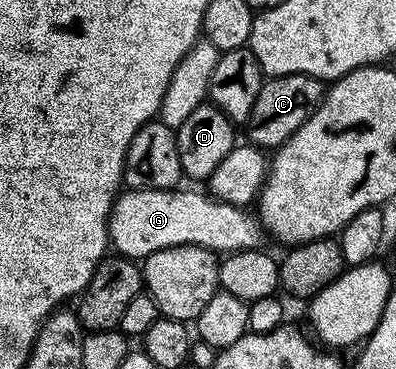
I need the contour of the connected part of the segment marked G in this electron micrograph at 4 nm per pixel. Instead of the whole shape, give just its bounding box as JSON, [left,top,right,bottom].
[107,188,265,259]

